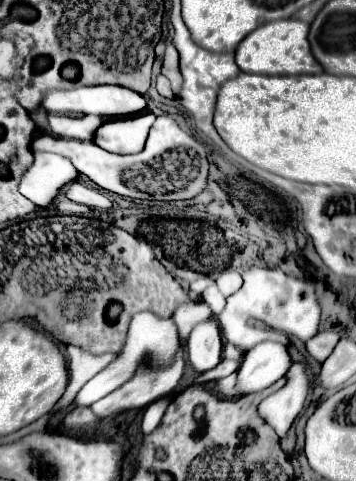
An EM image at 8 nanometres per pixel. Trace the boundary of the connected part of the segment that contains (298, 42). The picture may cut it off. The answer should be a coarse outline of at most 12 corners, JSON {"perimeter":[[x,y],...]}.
{"perimeter":[[300,19],[270,21],[236,49],[246,73],[322,73]]}

